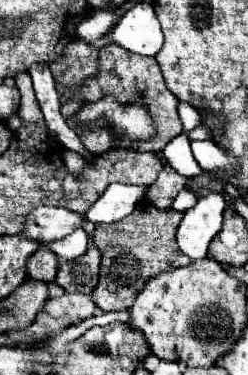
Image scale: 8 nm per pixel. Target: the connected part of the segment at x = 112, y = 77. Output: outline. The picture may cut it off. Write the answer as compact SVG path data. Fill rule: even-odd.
M117 46L103 48L101 50L101 74L97 74L93 80L89 80L89 84L85 84L85 88L81 88L81 92L77 92L77 98L83 98L85 102L95 102L95 100L99 100L107 94L117 96L121 102L135 102L141 94L145 106L151 110L151 116L157 120L157 126L159 126L157 140L153 140L153 144L141 144L141 148L135 148L135 150L139 150L139 152L159 152L159 150L163 150L163 146L171 138L175 138L177 134L183 132L181 120L177 116L179 100L165 86L161 68L159 68L155 58L139 56L139 54L133 54L133 52L117 48Z

